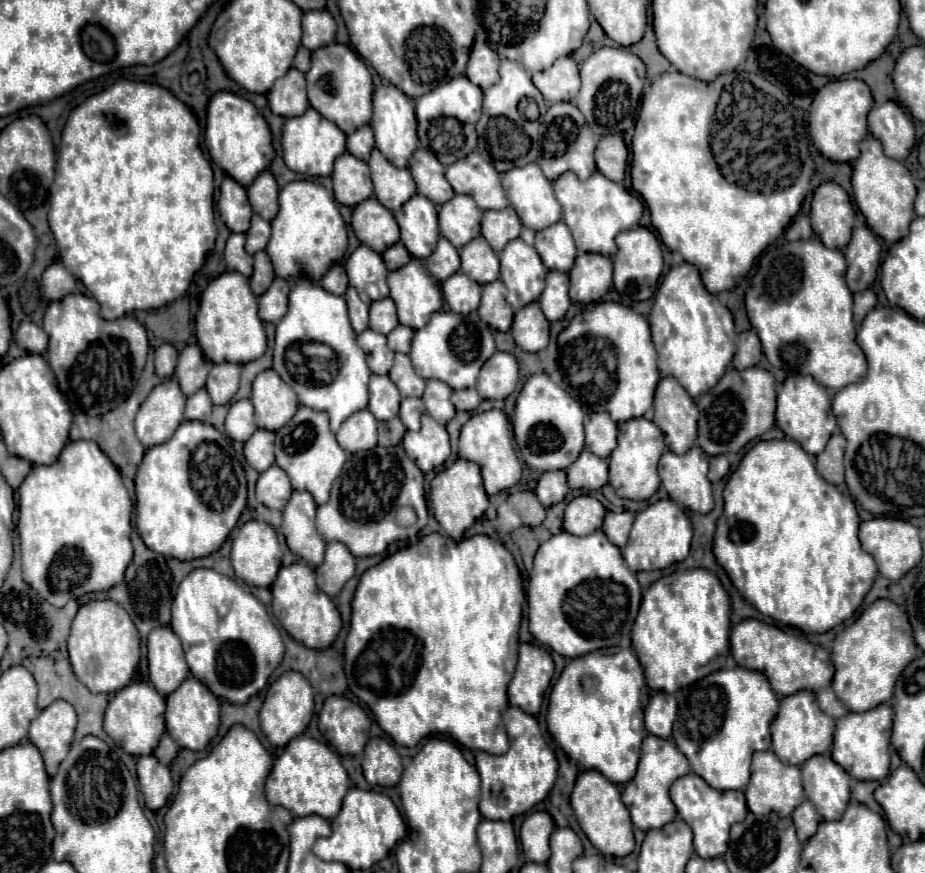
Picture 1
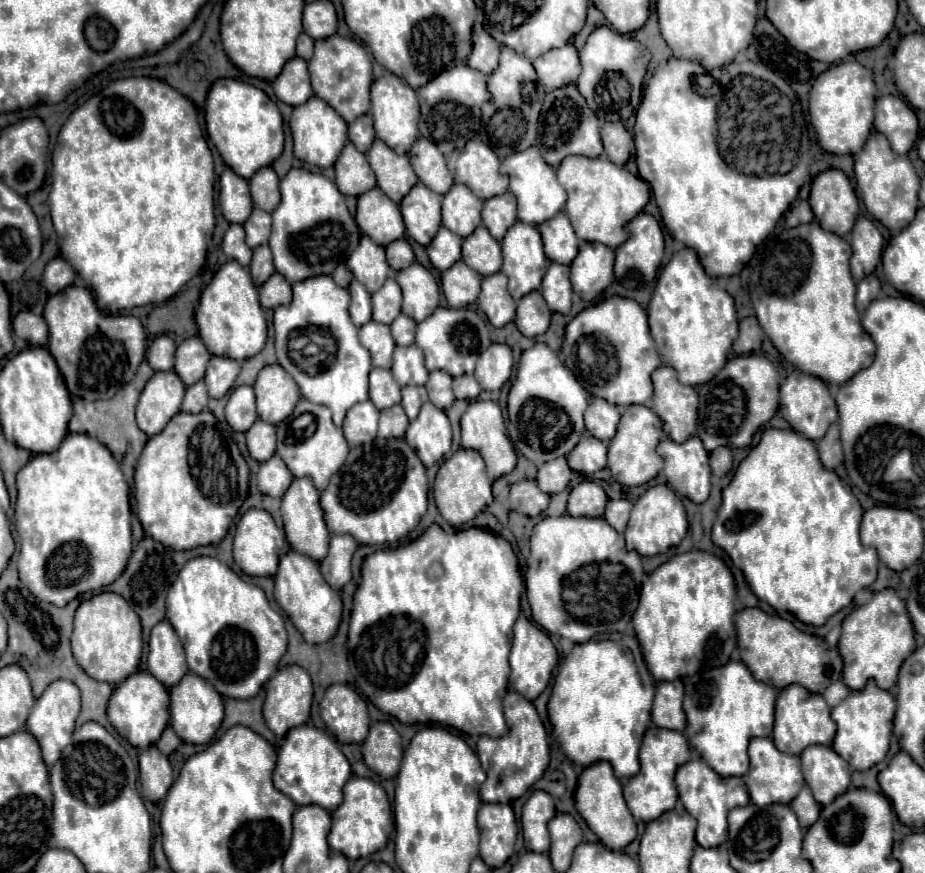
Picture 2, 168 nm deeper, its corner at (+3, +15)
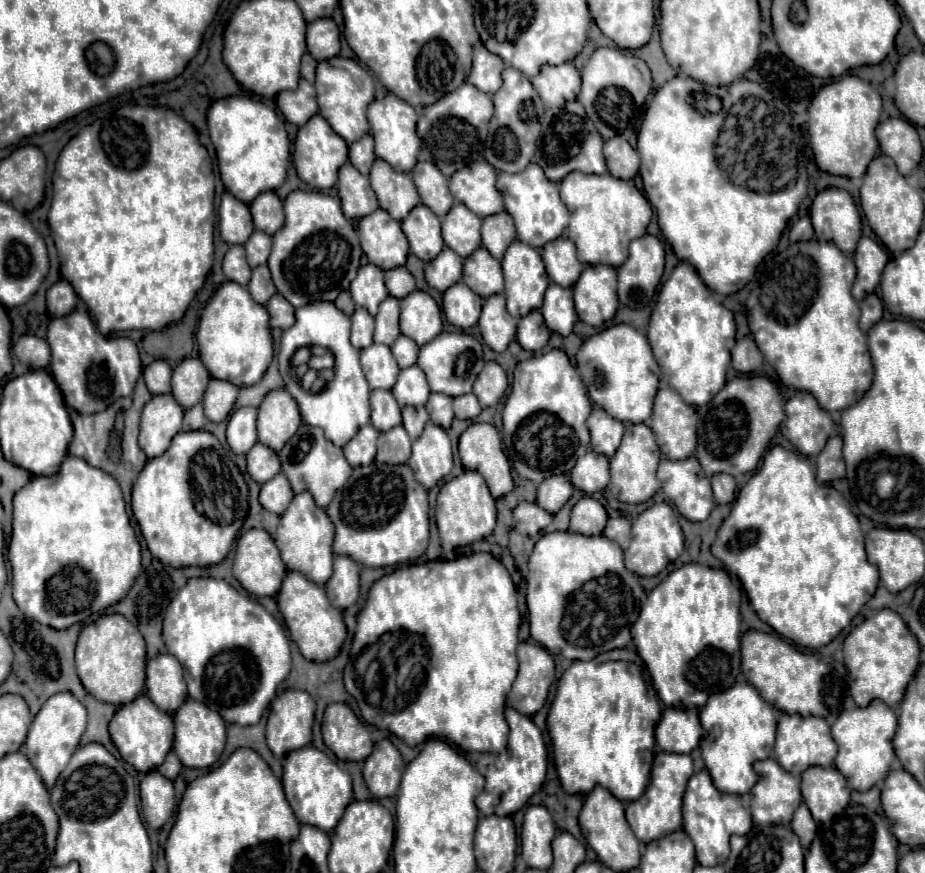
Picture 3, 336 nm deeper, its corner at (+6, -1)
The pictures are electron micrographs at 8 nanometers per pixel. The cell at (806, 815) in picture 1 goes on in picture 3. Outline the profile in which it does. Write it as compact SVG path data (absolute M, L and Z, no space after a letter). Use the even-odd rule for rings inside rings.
M800 804L800 808L796 810L796 814L792 818L792 830L800 838L802 848L808 848L812 844L812 840L816 836L816 822L812 820L812 814L808 812L806 804Z

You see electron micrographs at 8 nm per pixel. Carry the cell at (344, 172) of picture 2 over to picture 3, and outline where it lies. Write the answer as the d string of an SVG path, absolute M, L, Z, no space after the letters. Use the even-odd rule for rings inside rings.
M344 164L344 168L340 168L338 194L344 216L348 216L350 220L360 220L362 216L378 208L378 200L374 190L370 188L370 180L366 176L360 176L360 172L352 168L352 164Z

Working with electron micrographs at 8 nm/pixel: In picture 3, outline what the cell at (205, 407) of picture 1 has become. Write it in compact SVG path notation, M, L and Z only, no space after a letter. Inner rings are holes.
M196 404L196 408L190 408L184 412L184 428L182 430L200 430L206 422L206 416L204 416L204 408L202 404Z

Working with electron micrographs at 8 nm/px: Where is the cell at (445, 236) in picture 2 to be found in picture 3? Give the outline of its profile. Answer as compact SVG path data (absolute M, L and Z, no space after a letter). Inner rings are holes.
M444 248L436 260L426 264L426 282L438 292L446 292L452 284L462 278L462 258L456 256L450 248Z

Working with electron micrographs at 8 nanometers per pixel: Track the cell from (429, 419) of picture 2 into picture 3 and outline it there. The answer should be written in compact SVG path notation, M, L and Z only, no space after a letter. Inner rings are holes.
M432 422L426 424L420 440L414 440L412 444L408 466L426 490L448 476L452 470L452 446L446 430Z

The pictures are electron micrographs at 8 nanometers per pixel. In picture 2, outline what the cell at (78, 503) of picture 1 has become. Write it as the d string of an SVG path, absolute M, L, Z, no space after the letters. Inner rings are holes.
M67 434L63 444L59 446L57 452L53 454L35 454L17 474L17 490L19 490L19 500L15 506L15 520L17 520L17 508L19 508L19 538L21 538L21 552L19 552L19 580L31 588L31 592L35 592L35 596L39 596L39 600L55 604L55 606L63 606L69 600L77 598L79 594L85 594L87 590L97 590L101 586L111 584L111 580L115 580L115 576L119 576L119 572L123 572L125 564L127 564L127 556L131 554L131 512L129 512L129 488L127 482L123 478L123 472L119 470L117 460L113 458L113 454L93 436L89 434Z

